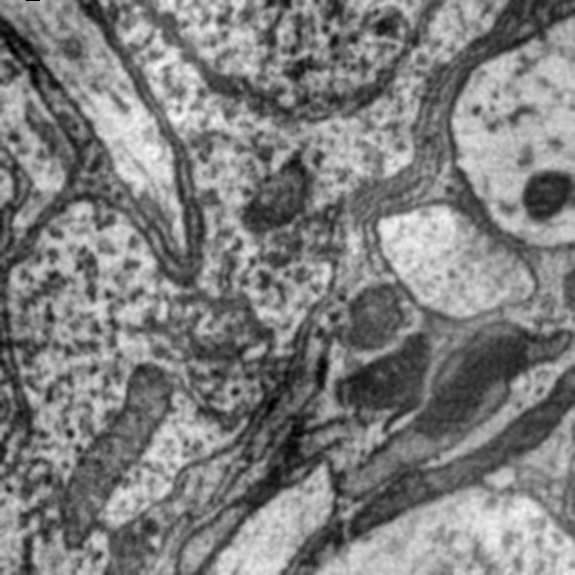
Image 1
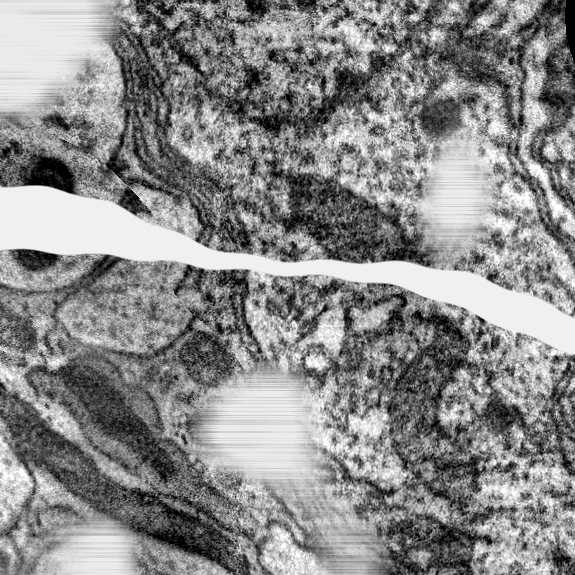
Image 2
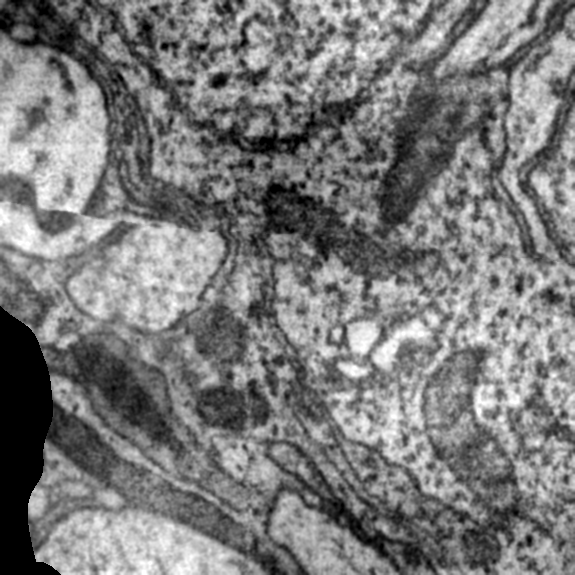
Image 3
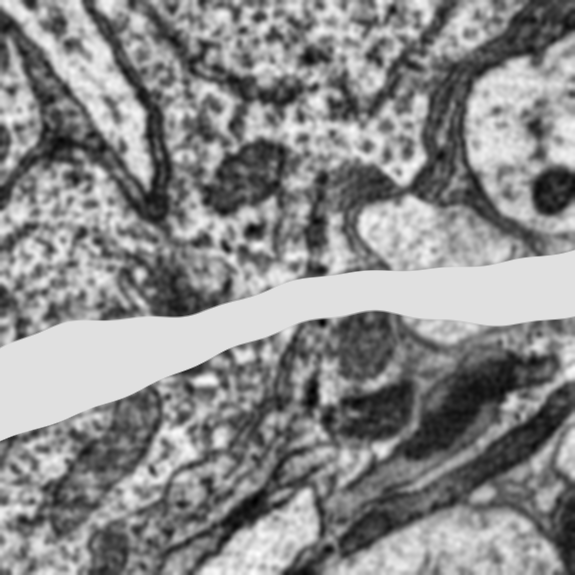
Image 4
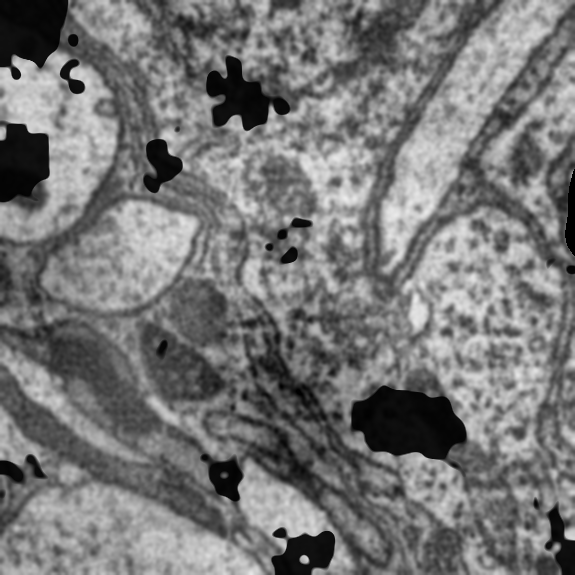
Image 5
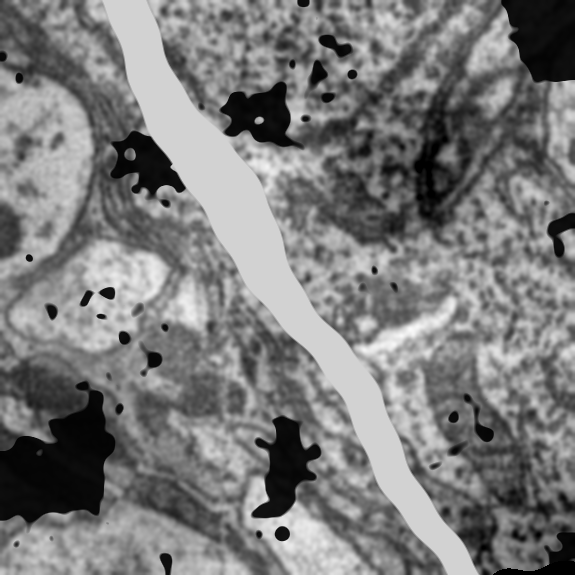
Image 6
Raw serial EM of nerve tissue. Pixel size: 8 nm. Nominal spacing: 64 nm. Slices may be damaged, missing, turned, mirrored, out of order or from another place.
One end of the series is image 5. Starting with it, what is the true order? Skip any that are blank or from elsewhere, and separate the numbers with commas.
5, 1, 4, 6, 3, 2

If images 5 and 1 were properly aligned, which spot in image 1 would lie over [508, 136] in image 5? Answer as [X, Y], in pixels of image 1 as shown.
[66, 136]

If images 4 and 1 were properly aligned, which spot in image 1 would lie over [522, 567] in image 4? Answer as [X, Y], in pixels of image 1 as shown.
[534, 559]

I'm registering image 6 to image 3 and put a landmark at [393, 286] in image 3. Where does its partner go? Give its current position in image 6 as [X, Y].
[399, 261]

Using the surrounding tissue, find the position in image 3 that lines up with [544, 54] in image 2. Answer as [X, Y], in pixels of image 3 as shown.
[531, 76]

